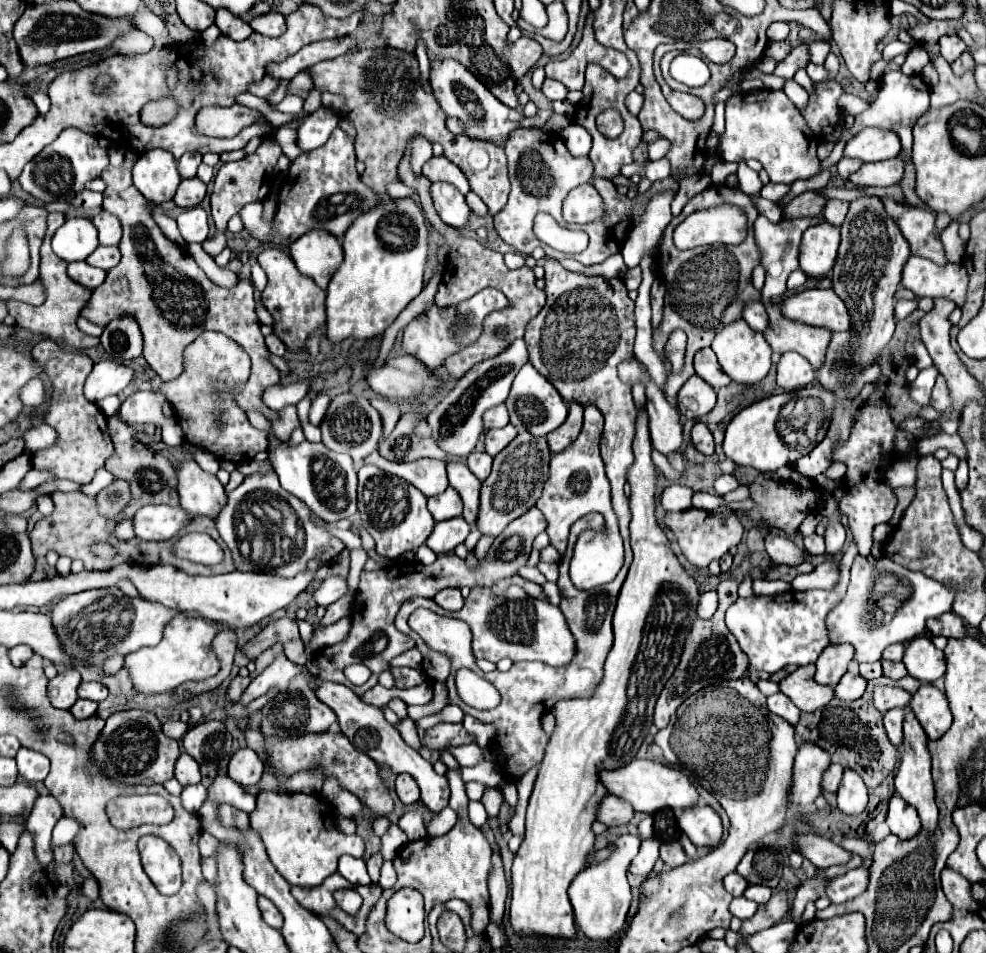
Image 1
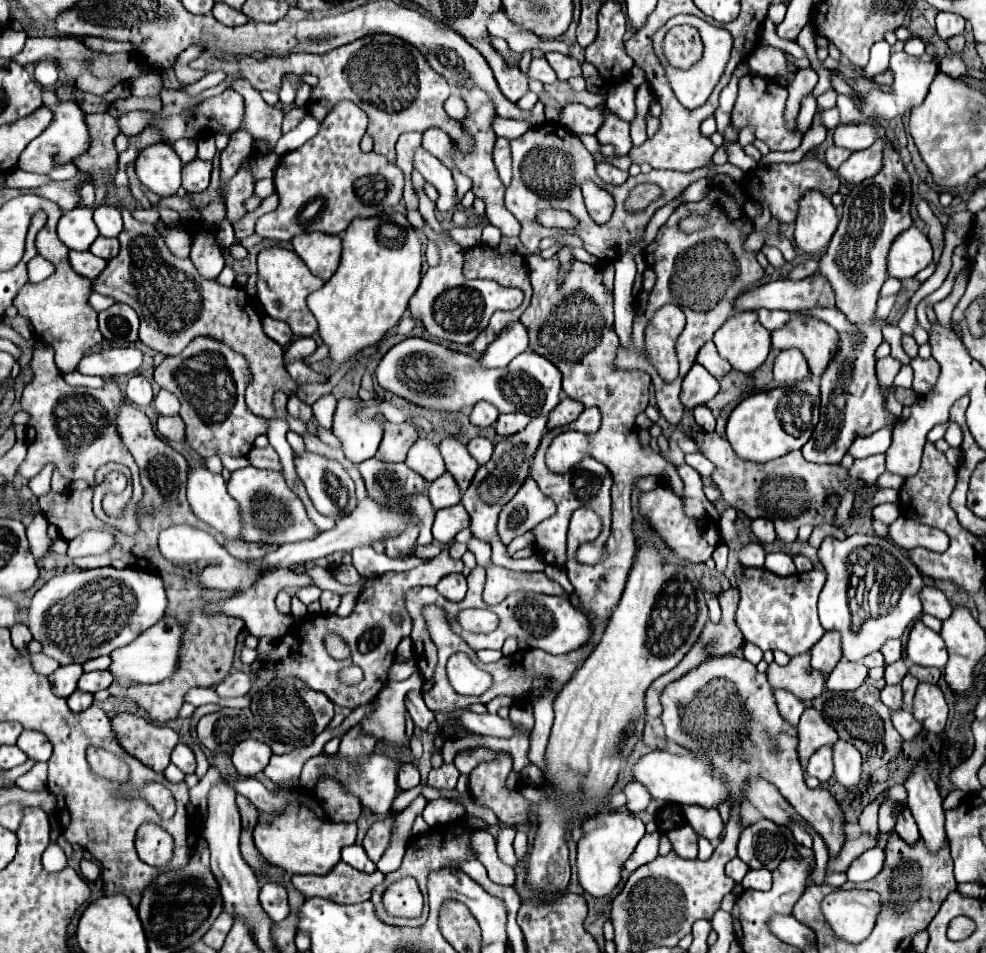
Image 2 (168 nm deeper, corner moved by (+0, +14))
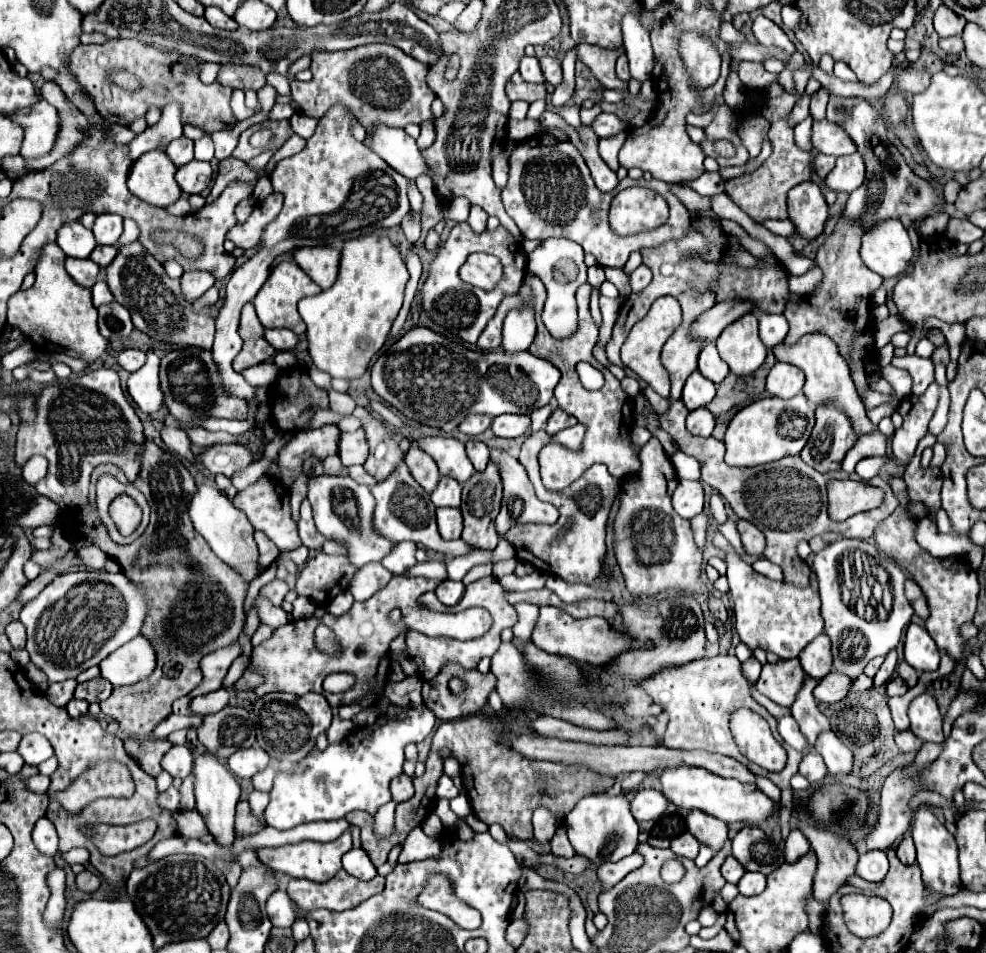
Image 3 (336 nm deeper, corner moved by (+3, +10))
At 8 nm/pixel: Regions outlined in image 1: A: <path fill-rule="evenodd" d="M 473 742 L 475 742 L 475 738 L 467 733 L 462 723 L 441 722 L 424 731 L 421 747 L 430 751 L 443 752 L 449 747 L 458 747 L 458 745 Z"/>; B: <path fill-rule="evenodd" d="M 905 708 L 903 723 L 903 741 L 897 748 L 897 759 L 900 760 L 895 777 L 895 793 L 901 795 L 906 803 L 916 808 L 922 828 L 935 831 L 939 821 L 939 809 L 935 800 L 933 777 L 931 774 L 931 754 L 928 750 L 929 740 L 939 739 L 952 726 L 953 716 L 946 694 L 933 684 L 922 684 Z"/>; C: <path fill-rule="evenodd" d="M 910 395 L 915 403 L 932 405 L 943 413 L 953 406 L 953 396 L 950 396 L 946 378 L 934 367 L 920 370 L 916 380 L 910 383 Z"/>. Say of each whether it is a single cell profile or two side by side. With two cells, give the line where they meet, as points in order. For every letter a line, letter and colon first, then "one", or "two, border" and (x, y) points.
A: one
B: two, border (907, 708), (910, 709), (919, 722), (928, 740)
C: two, border (938, 373), (933, 384), (929, 404)

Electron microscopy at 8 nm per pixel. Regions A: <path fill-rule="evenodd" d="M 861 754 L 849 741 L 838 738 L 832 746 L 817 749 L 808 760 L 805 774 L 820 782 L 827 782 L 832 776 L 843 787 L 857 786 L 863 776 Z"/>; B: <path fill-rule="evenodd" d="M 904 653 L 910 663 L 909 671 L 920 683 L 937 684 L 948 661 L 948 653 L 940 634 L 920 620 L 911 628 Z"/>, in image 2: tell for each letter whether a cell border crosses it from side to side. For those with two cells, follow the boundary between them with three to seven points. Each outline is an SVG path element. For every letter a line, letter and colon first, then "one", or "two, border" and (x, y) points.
A: two, border (831, 746), (832, 761), (833, 775)
B: two, border (910, 664), (936, 666), (941, 670)

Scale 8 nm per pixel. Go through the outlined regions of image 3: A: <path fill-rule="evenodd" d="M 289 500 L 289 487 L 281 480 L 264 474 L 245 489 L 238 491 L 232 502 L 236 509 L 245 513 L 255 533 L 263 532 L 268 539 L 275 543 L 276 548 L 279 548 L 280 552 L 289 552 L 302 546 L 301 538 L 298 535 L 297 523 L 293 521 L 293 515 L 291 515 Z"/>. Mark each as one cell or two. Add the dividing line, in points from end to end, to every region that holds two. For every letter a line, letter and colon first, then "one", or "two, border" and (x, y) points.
A: one

